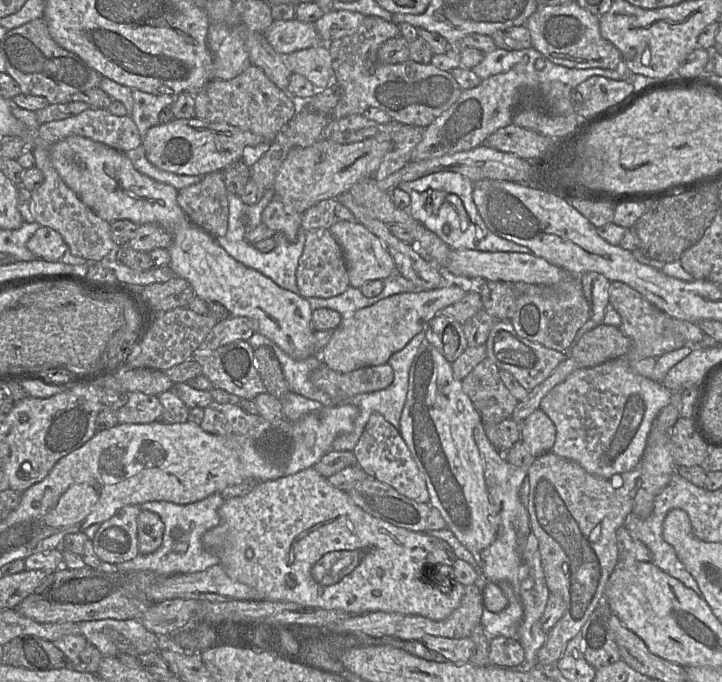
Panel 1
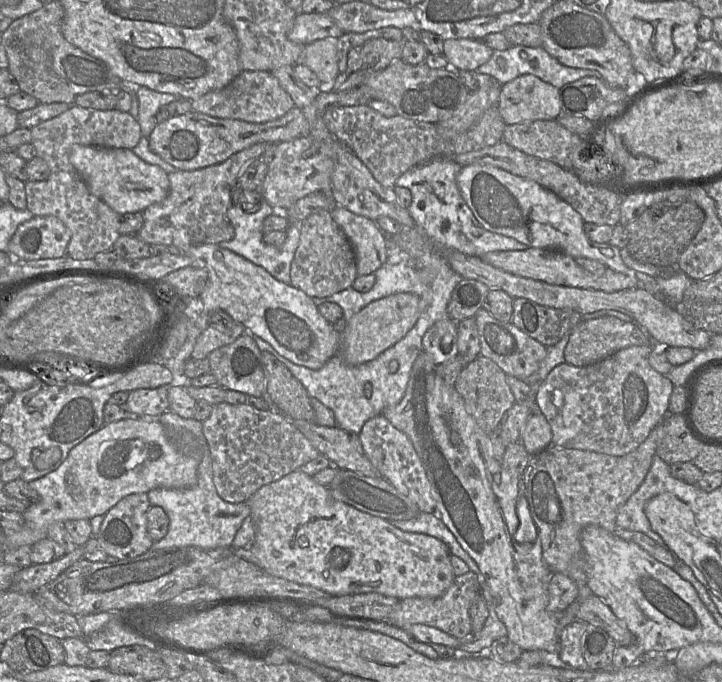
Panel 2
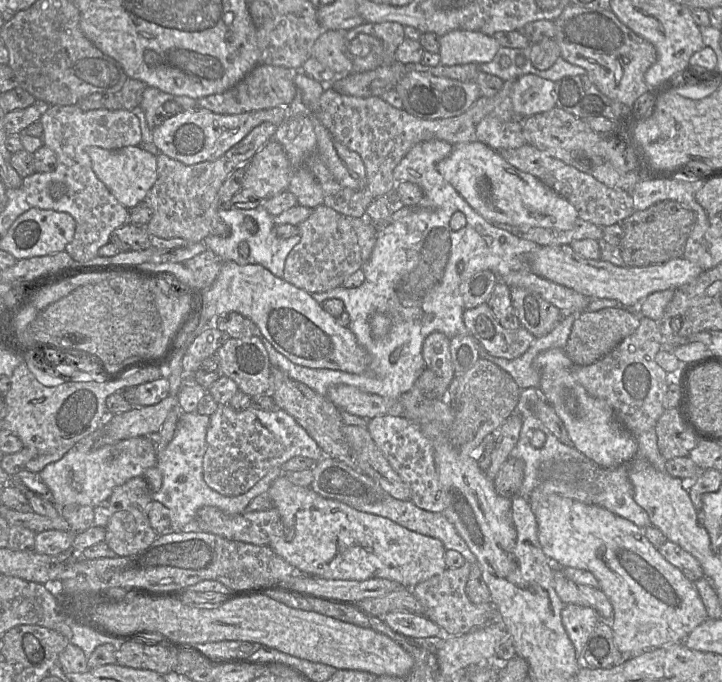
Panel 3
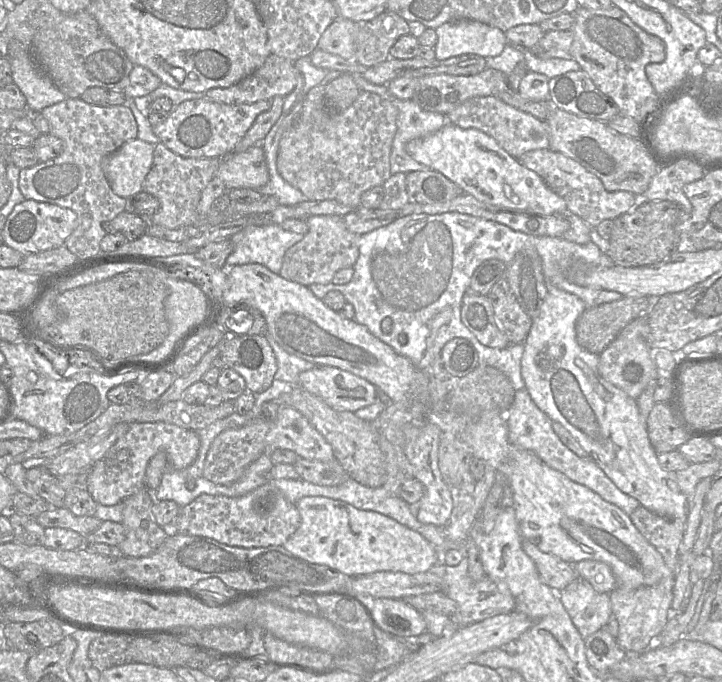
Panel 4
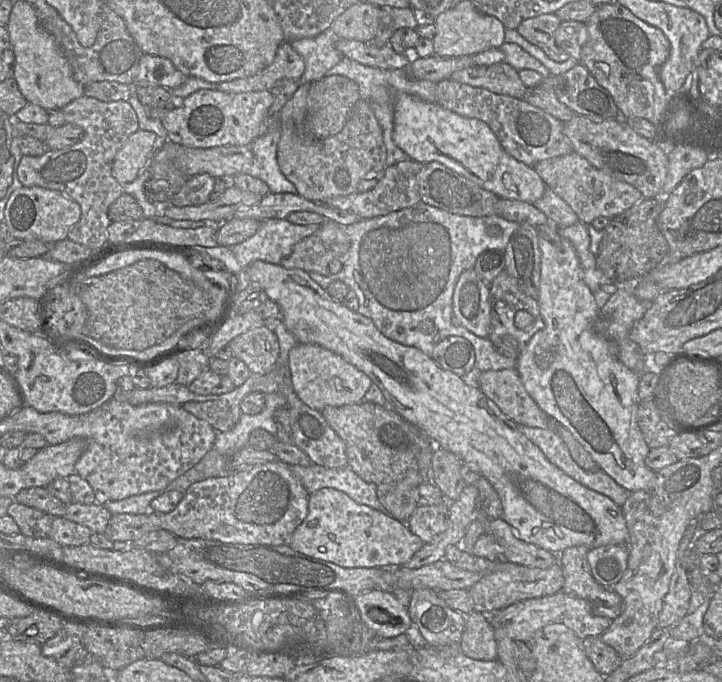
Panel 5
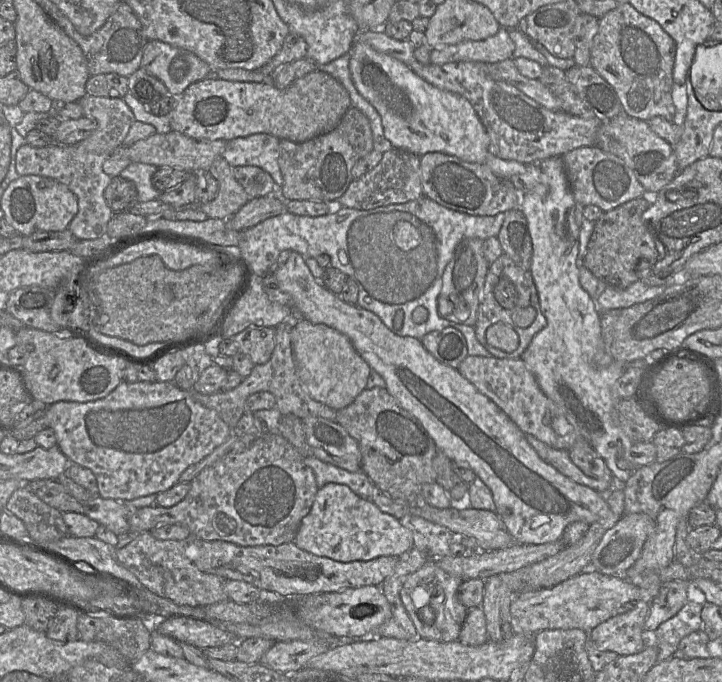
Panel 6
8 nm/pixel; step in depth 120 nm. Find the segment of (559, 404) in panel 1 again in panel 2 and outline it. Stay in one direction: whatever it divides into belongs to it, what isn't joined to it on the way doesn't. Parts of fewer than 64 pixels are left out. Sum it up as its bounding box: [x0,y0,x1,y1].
[536,343,674,456]

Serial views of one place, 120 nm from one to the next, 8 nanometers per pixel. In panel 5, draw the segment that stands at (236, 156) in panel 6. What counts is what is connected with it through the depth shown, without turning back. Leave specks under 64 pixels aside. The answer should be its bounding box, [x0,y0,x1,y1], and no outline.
[246,113,297,194]

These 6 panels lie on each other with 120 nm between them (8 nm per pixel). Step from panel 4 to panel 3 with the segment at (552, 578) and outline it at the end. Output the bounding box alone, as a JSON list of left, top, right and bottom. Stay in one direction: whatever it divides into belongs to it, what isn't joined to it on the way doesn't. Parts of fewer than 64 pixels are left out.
[553,565,613,622]

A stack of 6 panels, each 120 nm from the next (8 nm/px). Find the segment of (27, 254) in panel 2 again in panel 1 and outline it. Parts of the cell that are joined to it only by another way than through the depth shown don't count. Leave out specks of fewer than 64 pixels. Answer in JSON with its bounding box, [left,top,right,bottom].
[27,226,68,262]

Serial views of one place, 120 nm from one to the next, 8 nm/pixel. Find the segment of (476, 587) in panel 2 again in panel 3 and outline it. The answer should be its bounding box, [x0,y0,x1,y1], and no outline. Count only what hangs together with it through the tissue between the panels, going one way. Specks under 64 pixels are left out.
[411,562,498,636]

